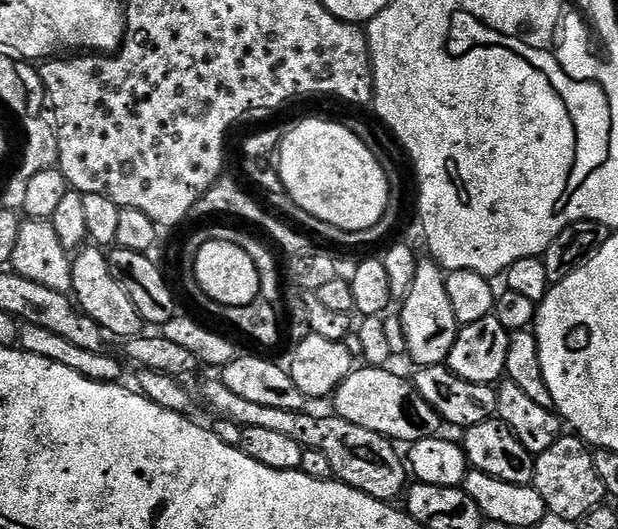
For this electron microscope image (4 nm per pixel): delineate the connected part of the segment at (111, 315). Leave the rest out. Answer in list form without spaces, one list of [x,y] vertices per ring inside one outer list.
[[[86,244],[73,255],[70,263],[72,268],[72,298],[79,310],[88,315],[107,335],[115,334],[119,340],[136,338],[143,333],[144,323],[140,312],[132,300],[128,300],[128,292],[120,288],[120,284],[112,276],[110,265],[106,263],[106,254],[93,244]]]

